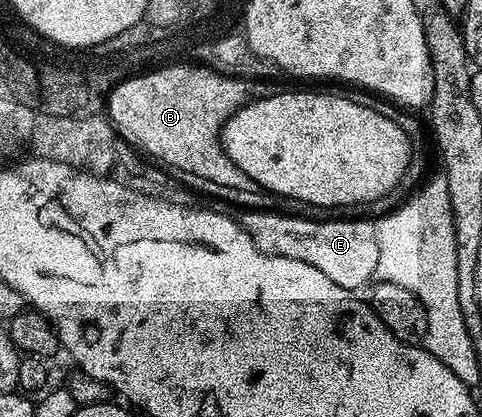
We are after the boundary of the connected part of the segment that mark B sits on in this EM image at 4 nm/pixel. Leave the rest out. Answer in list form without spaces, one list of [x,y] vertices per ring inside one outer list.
[[[194,64],[166,66],[164,71],[141,72],[121,81],[106,98],[108,120],[123,142],[135,145],[135,150],[161,163],[167,170],[179,169],[187,178],[198,177],[219,189],[252,191],[256,187],[254,180],[244,175],[222,150],[222,124],[229,117],[226,109],[214,109],[214,101],[246,103],[246,97],[258,101],[258,93],[270,93],[274,81],[226,77],[205,64]]]

